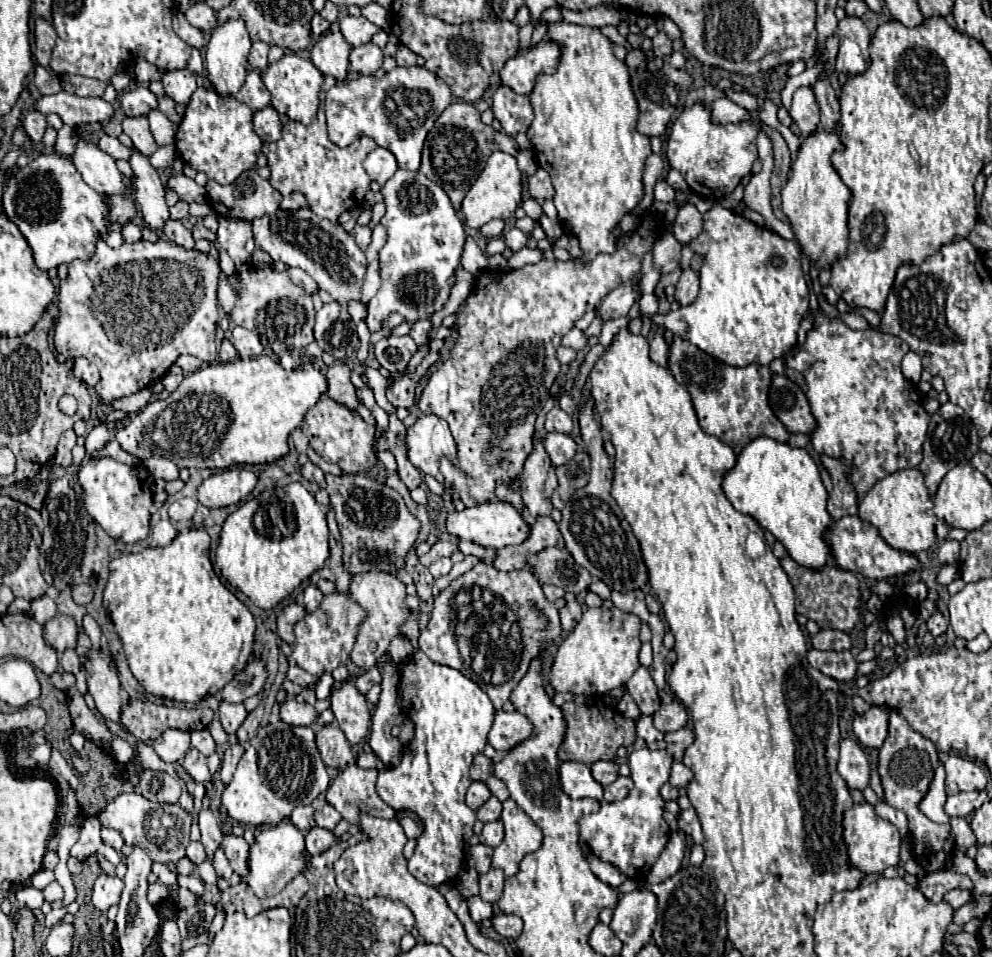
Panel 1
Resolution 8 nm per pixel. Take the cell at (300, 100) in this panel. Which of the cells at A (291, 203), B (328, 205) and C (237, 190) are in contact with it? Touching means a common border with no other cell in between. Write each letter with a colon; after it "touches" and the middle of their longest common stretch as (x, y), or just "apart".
A: apart
B: touches (316, 111)
C: apart

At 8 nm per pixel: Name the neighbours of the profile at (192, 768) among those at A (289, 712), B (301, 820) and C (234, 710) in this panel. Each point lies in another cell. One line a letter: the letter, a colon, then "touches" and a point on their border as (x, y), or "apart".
A: apart
B: apart
C: apart

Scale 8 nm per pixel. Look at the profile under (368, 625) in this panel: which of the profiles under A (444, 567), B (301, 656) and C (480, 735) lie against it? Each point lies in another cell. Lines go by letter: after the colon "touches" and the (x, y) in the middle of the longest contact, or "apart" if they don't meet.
A: apart
B: touches (359, 624)
C: touches (402, 623)

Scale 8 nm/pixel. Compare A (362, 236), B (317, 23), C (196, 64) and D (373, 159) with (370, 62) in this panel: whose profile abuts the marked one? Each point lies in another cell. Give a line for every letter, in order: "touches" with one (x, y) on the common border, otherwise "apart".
A: apart
B: apart
C: apart
D: apart

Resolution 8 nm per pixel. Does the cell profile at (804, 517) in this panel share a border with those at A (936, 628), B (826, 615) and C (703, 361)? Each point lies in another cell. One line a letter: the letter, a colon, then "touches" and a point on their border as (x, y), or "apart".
A: apart
B: touches (803, 565)
C: touches (761, 436)

